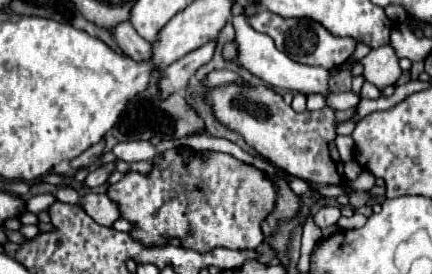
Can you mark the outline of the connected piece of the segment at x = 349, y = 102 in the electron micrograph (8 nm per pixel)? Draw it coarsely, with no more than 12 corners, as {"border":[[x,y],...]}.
{"border":[[332,92],[326,104],[332,110],[350,110],[358,104],[352,92]]}

